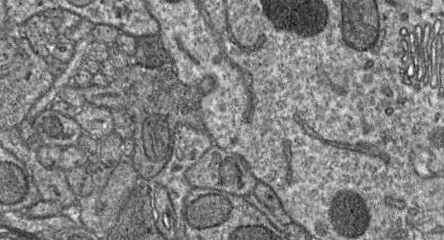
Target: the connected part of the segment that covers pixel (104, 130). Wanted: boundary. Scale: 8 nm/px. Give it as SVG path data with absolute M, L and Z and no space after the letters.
M86 103L74 117L83 131L97 140L114 132L114 121L111 110Z

